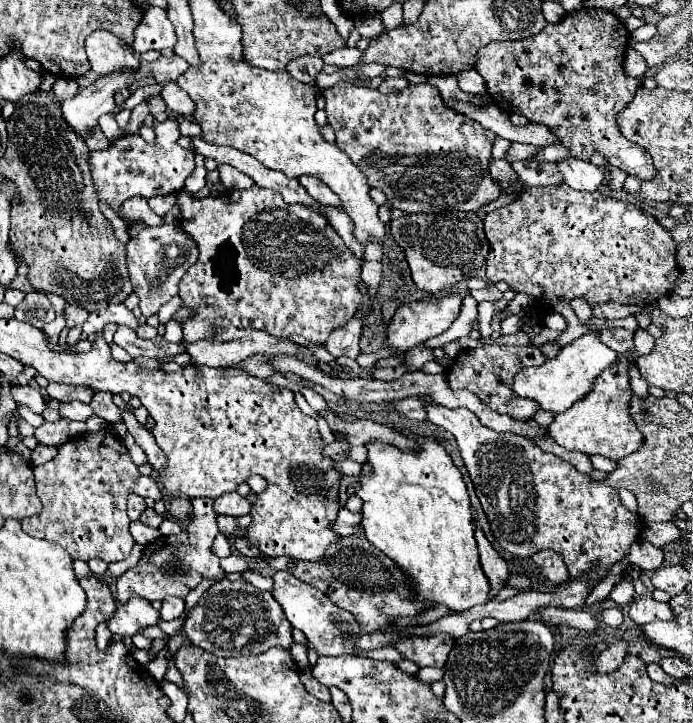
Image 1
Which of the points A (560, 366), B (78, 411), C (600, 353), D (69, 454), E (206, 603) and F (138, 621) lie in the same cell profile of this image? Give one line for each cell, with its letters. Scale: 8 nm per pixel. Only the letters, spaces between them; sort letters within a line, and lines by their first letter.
A C
B
D
E
F

